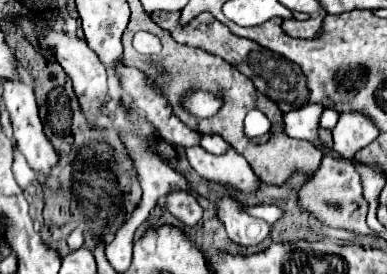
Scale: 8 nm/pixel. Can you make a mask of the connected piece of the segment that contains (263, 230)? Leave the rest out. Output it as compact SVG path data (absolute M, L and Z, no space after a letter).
M231 196L219 198L219 218L227 228L227 236L239 246L257 246L269 236L269 224L241 212L241 204Z

